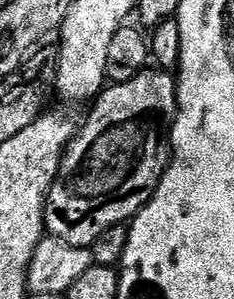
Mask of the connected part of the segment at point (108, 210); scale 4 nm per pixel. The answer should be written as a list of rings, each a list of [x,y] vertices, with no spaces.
[[[144,69],[140,75],[133,77],[133,81],[125,81],[124,83],[111,83],[104,86],[94,100],[91,112],[87,115],[87,124],[80,126],[75,132],[74,139],[67,145],[66,151],[63,153],[63,160],[59,166],[59,172],[47,194],[47,208],[43,211],[43,221],[46,230],[52,235],[56,235],[61,241],[65,241],[69,245],[77,245],[78,247],[91,248],[97,241],[97,237],[101,237],[101,233],[105,233],[105,229],[109,229],[118,223],[127,223],[134,219],[135,215],[146,205],[153,197],[153,193],[157,189],[157,185],[161,181],[161,177],[167,171],[167,164],[171,161],[171,125],[175,122],[175,113],[177,110],[177,79],[174,74],[168,73],[162,69]]]

